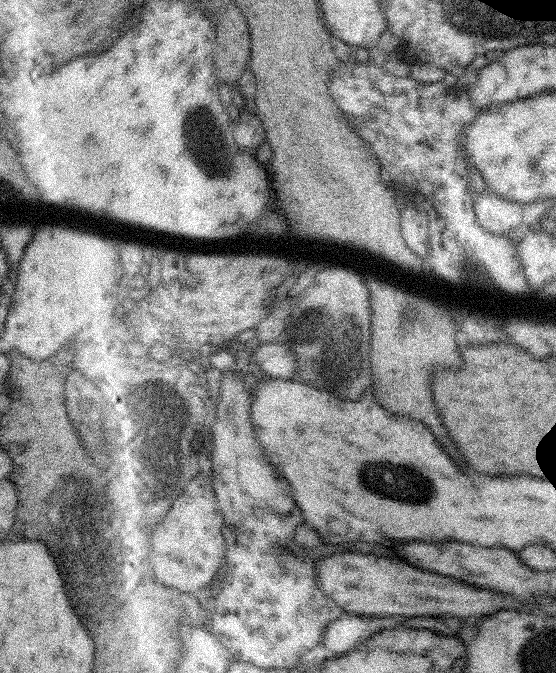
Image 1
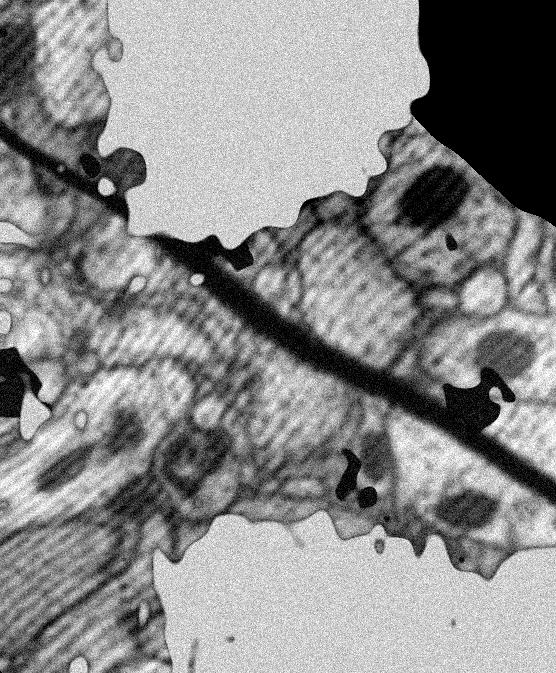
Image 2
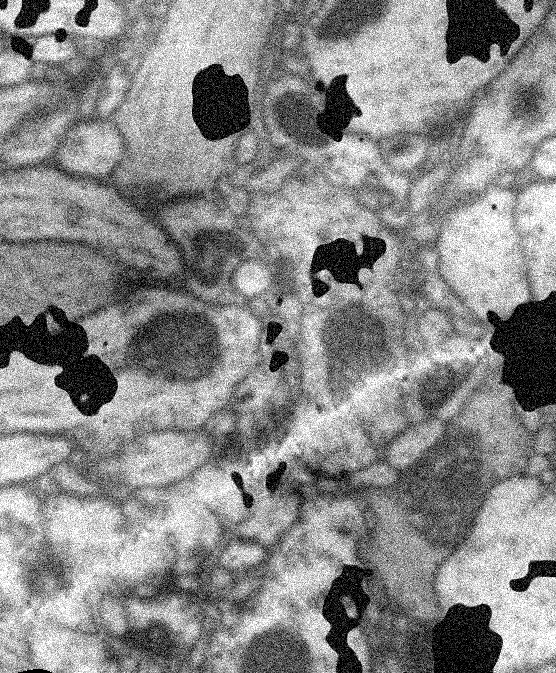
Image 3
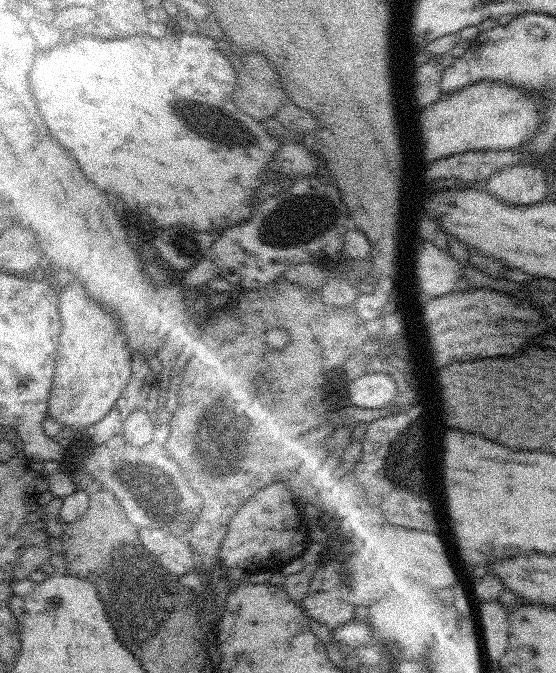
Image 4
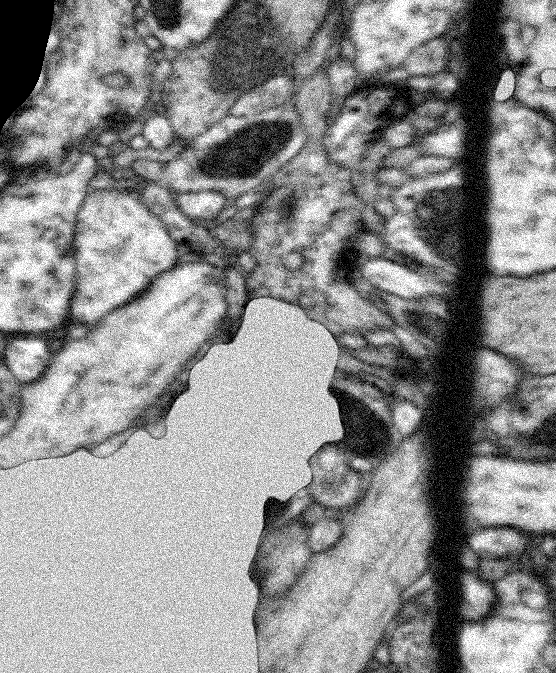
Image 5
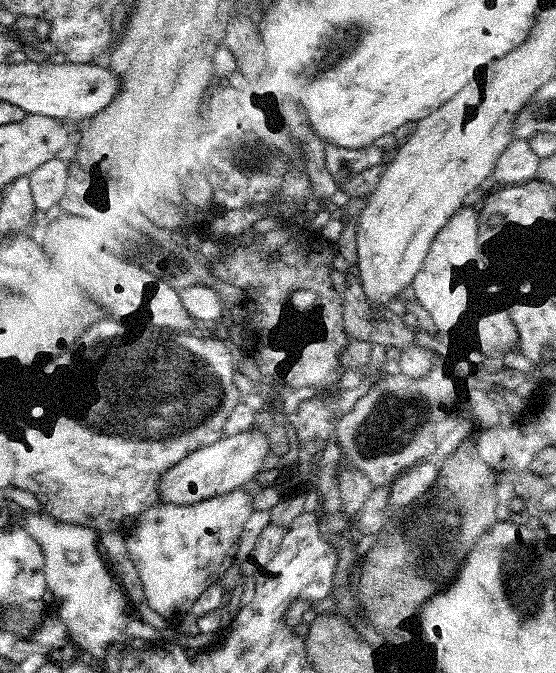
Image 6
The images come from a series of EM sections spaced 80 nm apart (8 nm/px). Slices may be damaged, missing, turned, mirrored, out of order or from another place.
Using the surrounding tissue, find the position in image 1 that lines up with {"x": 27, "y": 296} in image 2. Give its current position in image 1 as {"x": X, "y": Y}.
{"x": 256, "y": 620}

